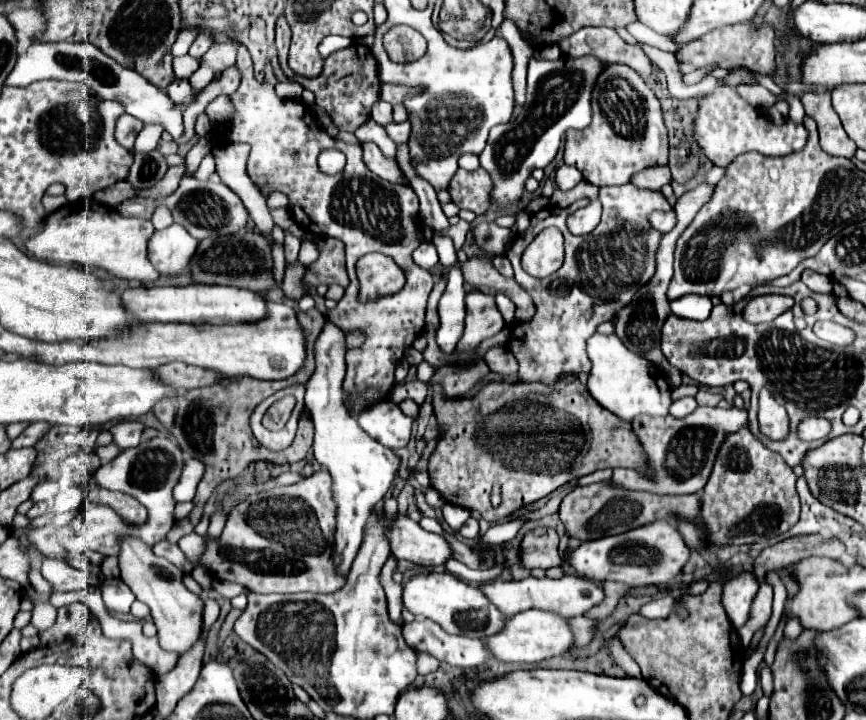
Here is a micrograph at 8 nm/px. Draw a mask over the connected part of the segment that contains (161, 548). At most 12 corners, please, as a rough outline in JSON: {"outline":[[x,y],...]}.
{"outline":[[167,542],[153,546],[157,556],[167,558],[183,572],[193,570],[193,562],[179,550]]}

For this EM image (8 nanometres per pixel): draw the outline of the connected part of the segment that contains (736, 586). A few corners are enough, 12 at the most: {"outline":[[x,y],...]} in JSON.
{"outline":[[751,572],[723,588],[731,624],[747,624],[759,582]]}

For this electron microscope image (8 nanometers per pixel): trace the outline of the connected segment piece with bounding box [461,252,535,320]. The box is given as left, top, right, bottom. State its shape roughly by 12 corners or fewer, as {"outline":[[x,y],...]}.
{"outline":[[483,252],[461,264],[465,282],[485,294],[505,294],[517,320],[535,314],[529,292],[497,272]]}

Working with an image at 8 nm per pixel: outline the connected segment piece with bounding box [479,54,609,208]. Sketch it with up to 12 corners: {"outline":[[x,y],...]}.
{"outline":[[529,62],[519,116],[495,126],[481,166],[495,206],[591,124],[591,94],[609,62]]}

